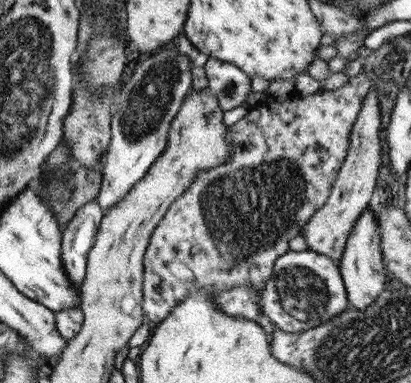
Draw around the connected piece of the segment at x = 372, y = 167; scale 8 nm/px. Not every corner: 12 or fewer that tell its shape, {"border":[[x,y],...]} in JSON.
{"border":[[374,86],[362,100],[306,250],[336,264],[381,164]]}

